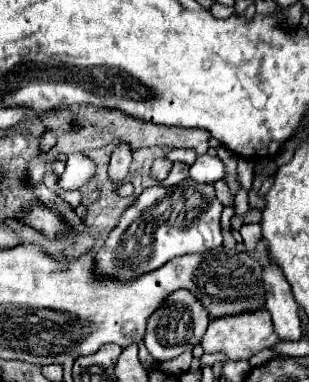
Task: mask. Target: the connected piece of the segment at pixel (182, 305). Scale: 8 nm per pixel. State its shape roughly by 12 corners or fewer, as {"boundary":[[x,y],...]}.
{"boundary":[[188,291],[148,319],[146,349],[170,361],[196,347],[208,313]]}

